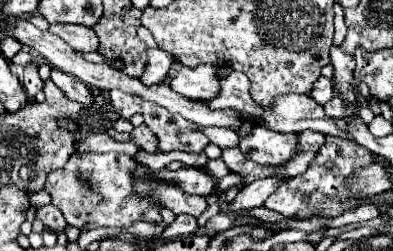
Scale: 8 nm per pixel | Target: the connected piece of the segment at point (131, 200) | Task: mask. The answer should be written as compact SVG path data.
M116 152L73 153L64 168L48 174L44 188L46 192L50 192L52 204L62 210L66 222L82 230L100 226L126 228L138 220L160 222L160 206L146 198L136 198L132 192L132 164L134 162L130 156Z

